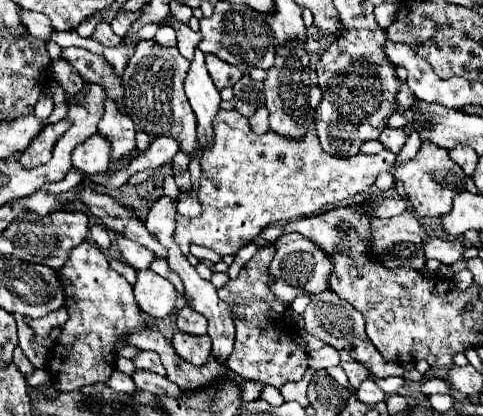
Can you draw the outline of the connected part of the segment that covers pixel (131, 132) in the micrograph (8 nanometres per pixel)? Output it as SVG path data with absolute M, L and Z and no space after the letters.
M113 100L105 102L105 114L97 132L111 142L111 164L117 164L123 156L135 152L135 124L129 116L117 112Z

